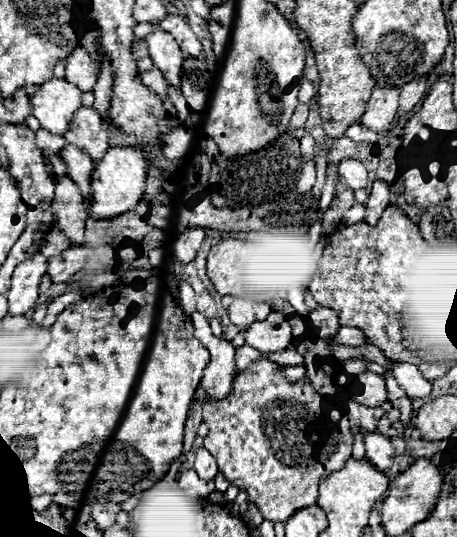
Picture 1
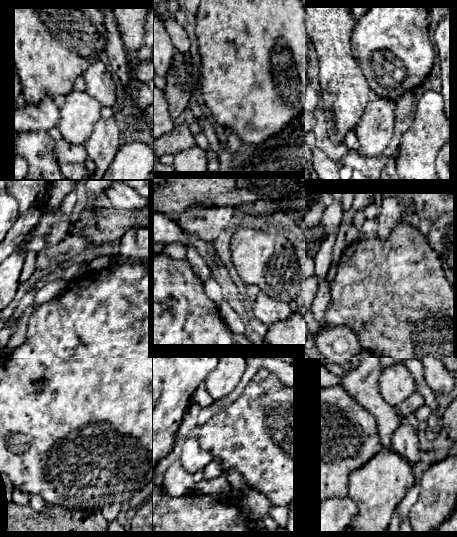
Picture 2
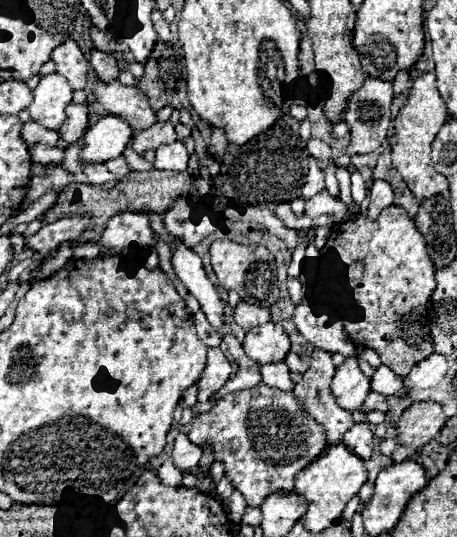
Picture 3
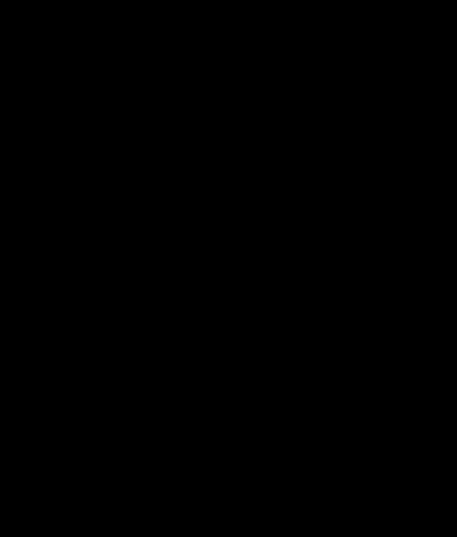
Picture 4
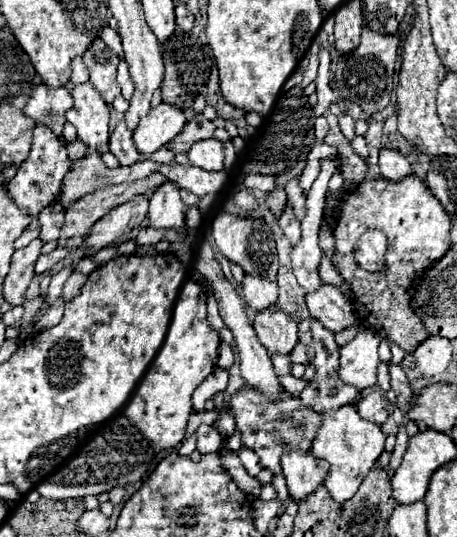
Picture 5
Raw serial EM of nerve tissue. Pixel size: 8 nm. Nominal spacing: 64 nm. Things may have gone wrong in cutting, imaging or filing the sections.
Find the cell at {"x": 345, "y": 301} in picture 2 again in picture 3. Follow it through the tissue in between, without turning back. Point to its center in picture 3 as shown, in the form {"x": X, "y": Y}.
{"x": 386, "y": 312}

